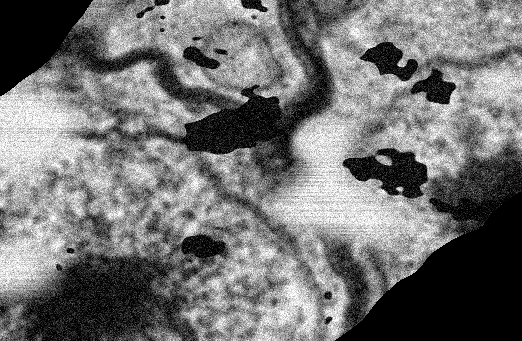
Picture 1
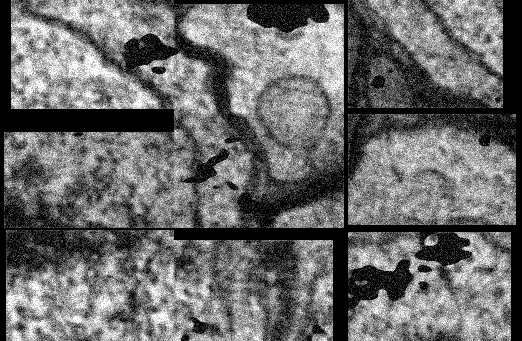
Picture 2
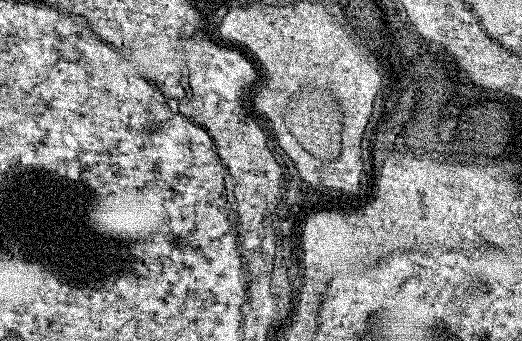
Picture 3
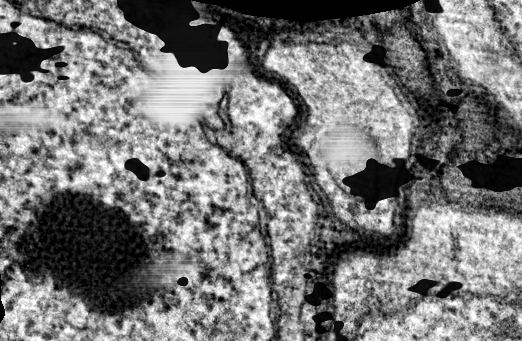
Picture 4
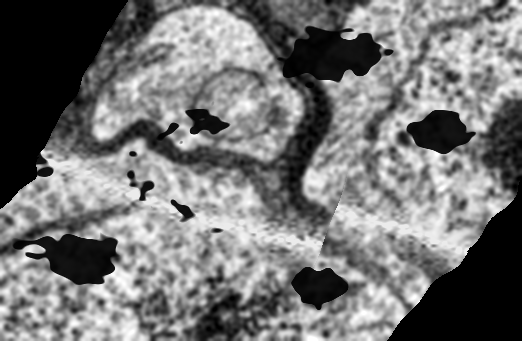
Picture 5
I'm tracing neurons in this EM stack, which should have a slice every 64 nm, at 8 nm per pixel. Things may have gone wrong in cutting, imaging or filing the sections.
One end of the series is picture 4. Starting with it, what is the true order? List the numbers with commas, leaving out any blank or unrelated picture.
4, 3, 1, 5, 2

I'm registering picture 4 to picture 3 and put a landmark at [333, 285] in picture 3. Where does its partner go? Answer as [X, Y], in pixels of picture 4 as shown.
[362, 324]

